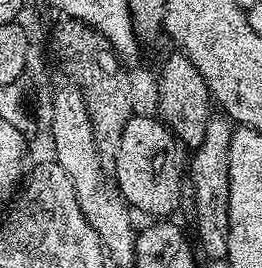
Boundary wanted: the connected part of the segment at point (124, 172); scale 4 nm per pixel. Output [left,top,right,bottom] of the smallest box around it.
[111,112,183,220]

